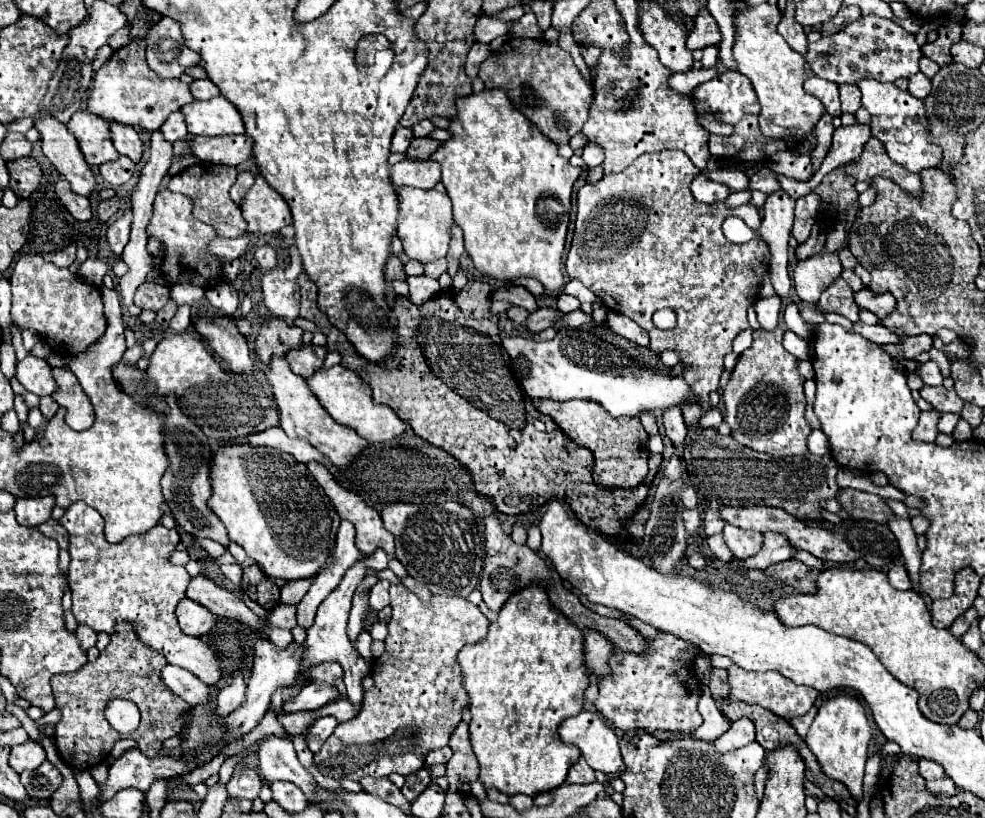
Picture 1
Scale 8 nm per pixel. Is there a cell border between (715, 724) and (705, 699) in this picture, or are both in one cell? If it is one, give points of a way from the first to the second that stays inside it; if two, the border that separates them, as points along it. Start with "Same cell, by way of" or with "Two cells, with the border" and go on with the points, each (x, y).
Same cell, by way of (714, 717)

